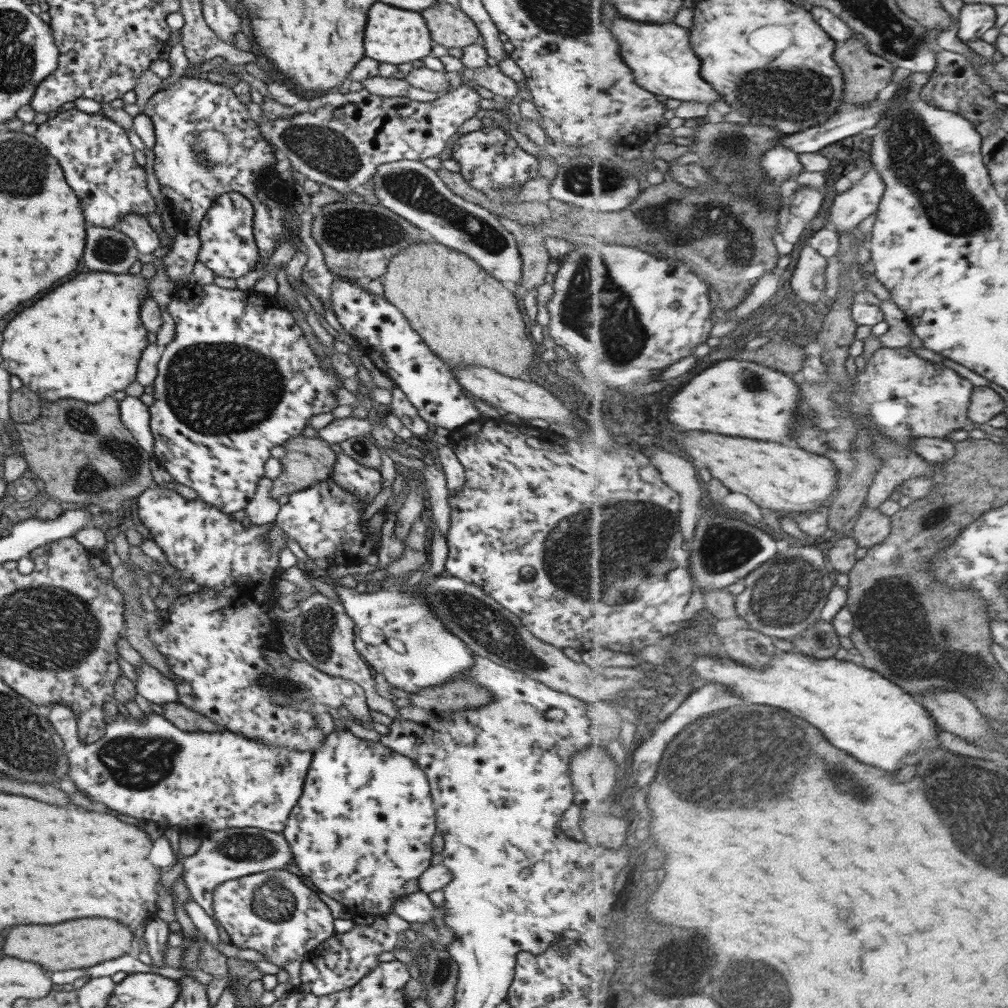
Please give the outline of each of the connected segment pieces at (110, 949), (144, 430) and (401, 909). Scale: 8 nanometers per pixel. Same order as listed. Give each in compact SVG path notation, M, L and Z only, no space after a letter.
M69 920L51 926L15 926L9 928L3 946L2 956L13 956L38 964L49 974L58 970L77 970L89 968L104 960L113 960L128 954L135 946L132 929L116 920Z
M126 396L118 402L120 421L137 441L137 444L150 455L153 450L153 437L149 428L150 412L137 397Z
M417 891L394 900L391 913L396 914L405 922L421 922L434 918L436 926L442 925L444 907L435 909L424 892Z

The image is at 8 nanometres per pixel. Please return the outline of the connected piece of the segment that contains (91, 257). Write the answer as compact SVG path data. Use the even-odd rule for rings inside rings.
M87 226L83 266L89 270L121 274L138 260L139 252L131 239L116 229Z

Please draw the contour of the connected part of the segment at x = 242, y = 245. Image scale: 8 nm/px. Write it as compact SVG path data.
M237 192L223 193L212 201L197 228L197 238L199 239L197 262L202 263L205 267L211 269L214 275L221 276L221 278L235 280L247 274L250 270L254 270L261 261L259 250L252 236L252 204Z

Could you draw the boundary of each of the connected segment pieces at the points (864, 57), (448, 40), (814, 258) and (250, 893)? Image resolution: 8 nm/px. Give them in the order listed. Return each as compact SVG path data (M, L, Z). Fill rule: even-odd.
M851 38L840 44L834 52L834 59L845 72L846 86L842 102L847 104L870 104L877 98L877 94L887 88L894 78L896 67L886 58L879 57L869 49L865 39Z
M435 4L421 12L433 44L447 48L463 48L480 41L480 32L473 22L450 4Z
M809 244L801 249L798 262L794 268L793 275L790 279L793 293L795 293L805 303L825 302L823 292L827 292L826 269L828 259L821 255L817 250Z
M285 868L256 872L218 884L212 892L211 910L215 920L229 936L230 944L257 950L265 956L264 960L278 965L280 969L283 969L286 960L293 960L305 955L334 933L333 923L331 923L334 918L327 905L322 902L319 893Z

